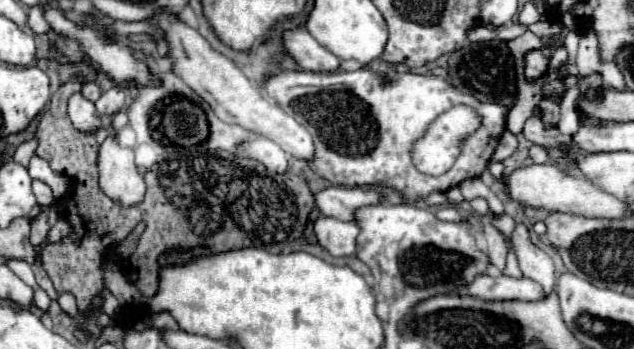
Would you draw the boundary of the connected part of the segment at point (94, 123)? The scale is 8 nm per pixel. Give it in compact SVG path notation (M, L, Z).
M73 94L69 98L69 118L73 126L83 134L95 134L101 128L101 118L95 110L95 104L81 94Z

